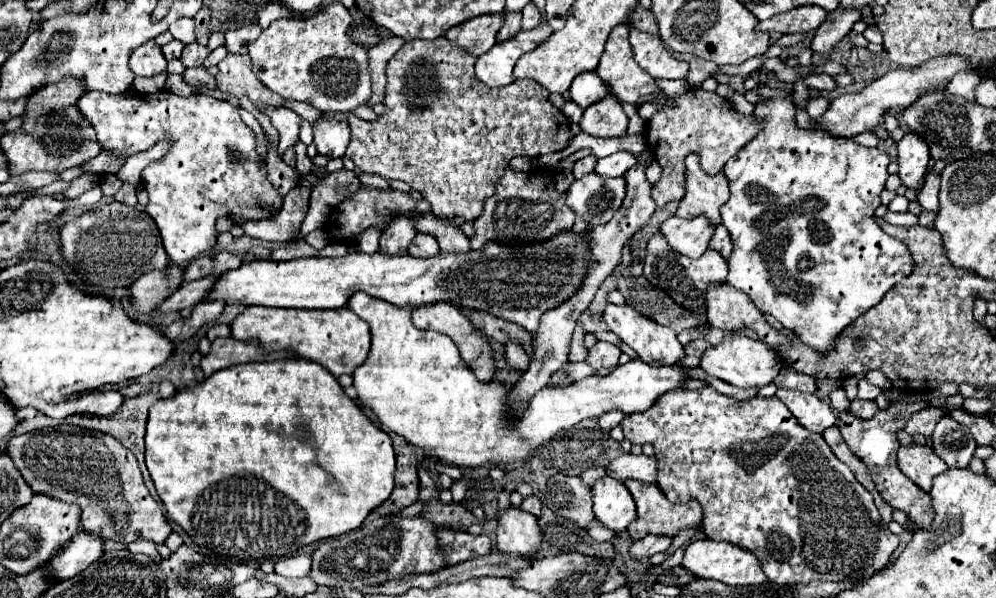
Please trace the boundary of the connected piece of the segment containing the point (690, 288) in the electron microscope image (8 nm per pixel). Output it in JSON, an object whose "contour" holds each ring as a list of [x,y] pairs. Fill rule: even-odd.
{"contour":[[[657,231],[647,247],[645,247],[645,263],[643,263],[643,275],[659,289],[663,289],[667,295],[671,295],[671,299],[683,307],[701,307],[705,305],[705,291],[707,291],[707,285],[709,283],[725,283],[727,279],[727,263],[723,261],[723,257],[713,251],[713,249],[707,249],[701,257],[697,259],[689,259],[689,257],[683,257],[681,253],[675,253],[667,239],[663,237],[661,231]]]}

